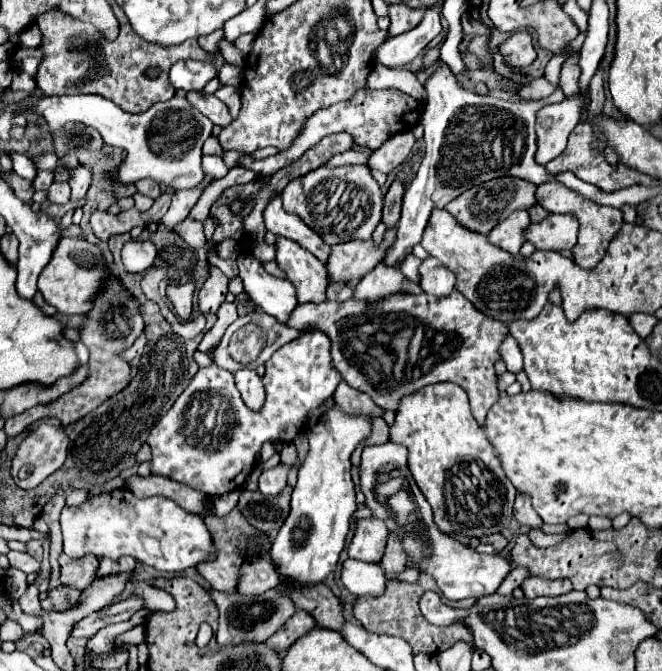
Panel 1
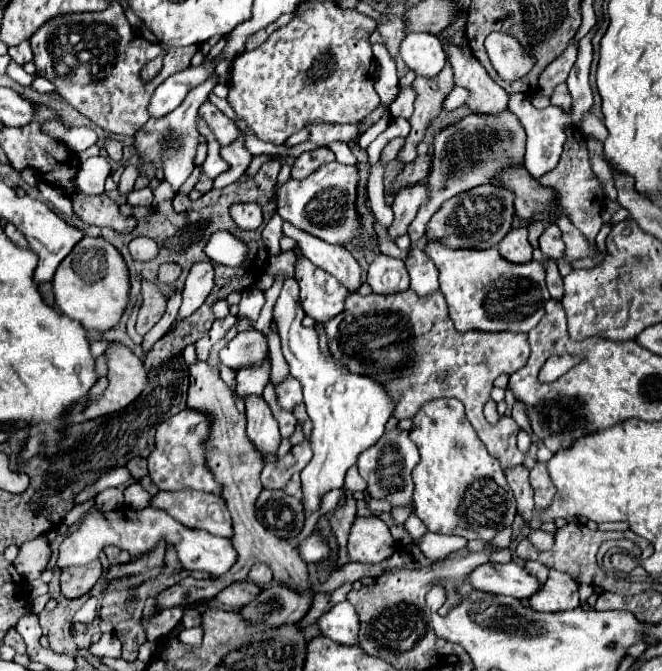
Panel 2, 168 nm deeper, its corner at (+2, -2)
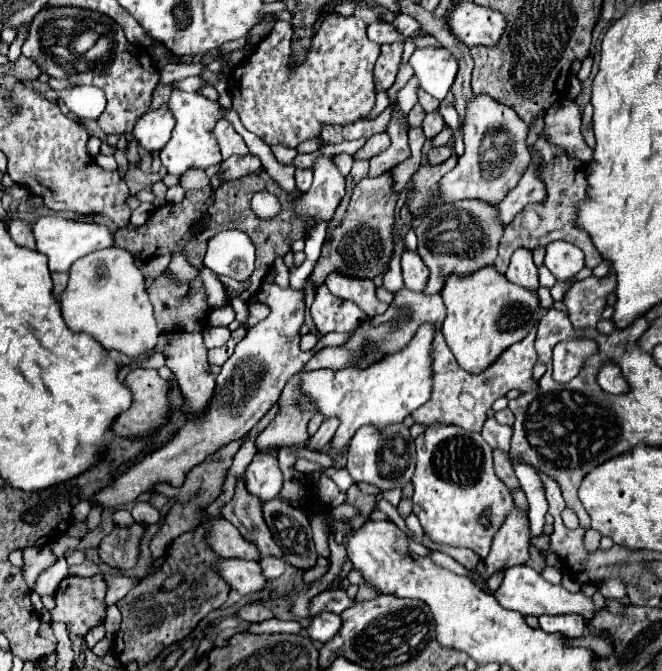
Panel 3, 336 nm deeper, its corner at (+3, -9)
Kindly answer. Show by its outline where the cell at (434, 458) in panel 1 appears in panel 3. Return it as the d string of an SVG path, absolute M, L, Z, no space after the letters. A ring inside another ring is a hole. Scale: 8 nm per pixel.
M457 426L449 428L427 428L425 434L415 438L417 446L417 466L413 474L413 514L419 518L425 534L437 544L463 546L473 550L479 558L485 558L491 550L495 532L501 528L509 508L513 508L513 498L509 488L493 472L491 446L481 438L481 434L465 432Z

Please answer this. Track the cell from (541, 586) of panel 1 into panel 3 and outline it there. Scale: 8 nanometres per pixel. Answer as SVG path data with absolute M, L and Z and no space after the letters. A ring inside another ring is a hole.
M541 616L539 628L547 634L567 634L569 638L579 638L585 632L585 620L579 616Z

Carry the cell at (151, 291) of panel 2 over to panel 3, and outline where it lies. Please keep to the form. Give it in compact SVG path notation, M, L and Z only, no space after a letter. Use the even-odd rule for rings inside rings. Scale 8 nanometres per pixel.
M161 272L153 284L147 288L149 292L149 300L155 308L155 318L157 324L163 332L201 332L203 328L207 328L207 320L209 320L209 304L205 300L205 288L201 278L189 280L189 282L175 282L169 278L169 272Z

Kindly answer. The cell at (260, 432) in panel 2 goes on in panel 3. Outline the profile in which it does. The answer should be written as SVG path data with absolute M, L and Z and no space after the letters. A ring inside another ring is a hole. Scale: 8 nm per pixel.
M263 450L257 452L257 456L253 458L245 472L245 486L263 504L279 496L283 486L283 474L277 464L277 452L267 454L263 454Z

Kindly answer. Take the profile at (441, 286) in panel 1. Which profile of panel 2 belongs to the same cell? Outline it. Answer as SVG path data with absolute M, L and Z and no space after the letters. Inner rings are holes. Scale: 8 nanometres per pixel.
M418 247L410 249L408 259L406 259L406 269L410 273L410 289L416 291L418 295L424 297L440 289L436 265Z

